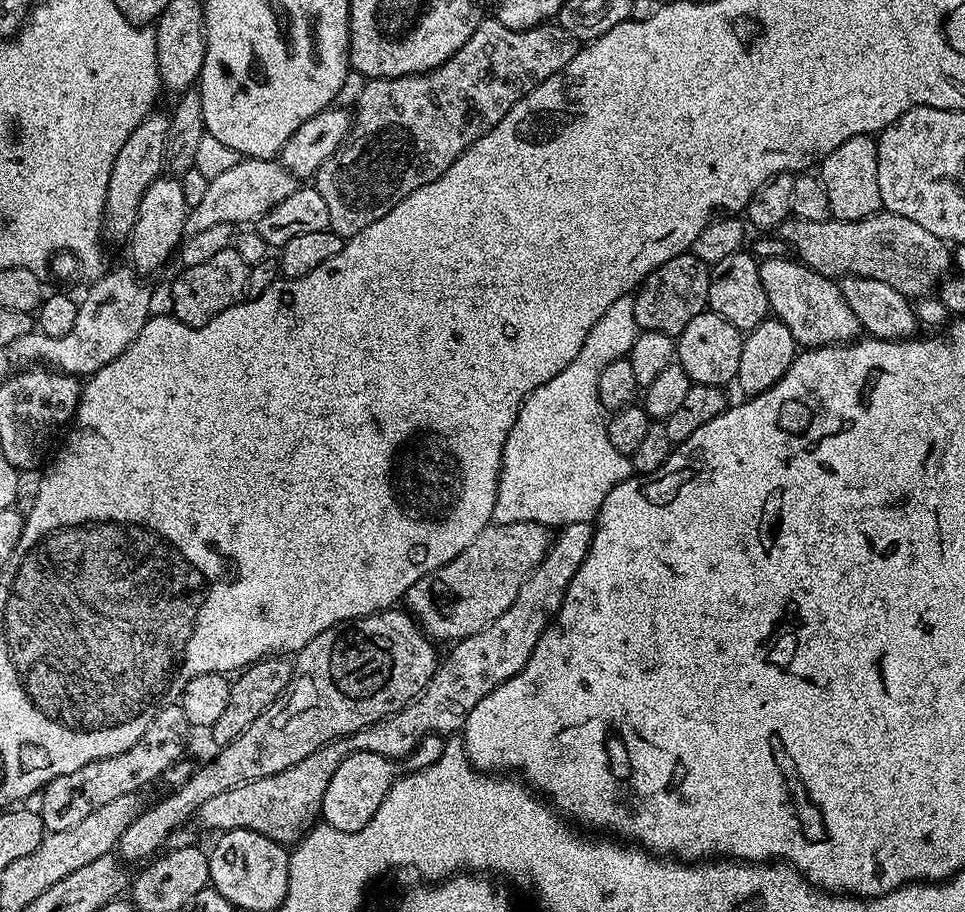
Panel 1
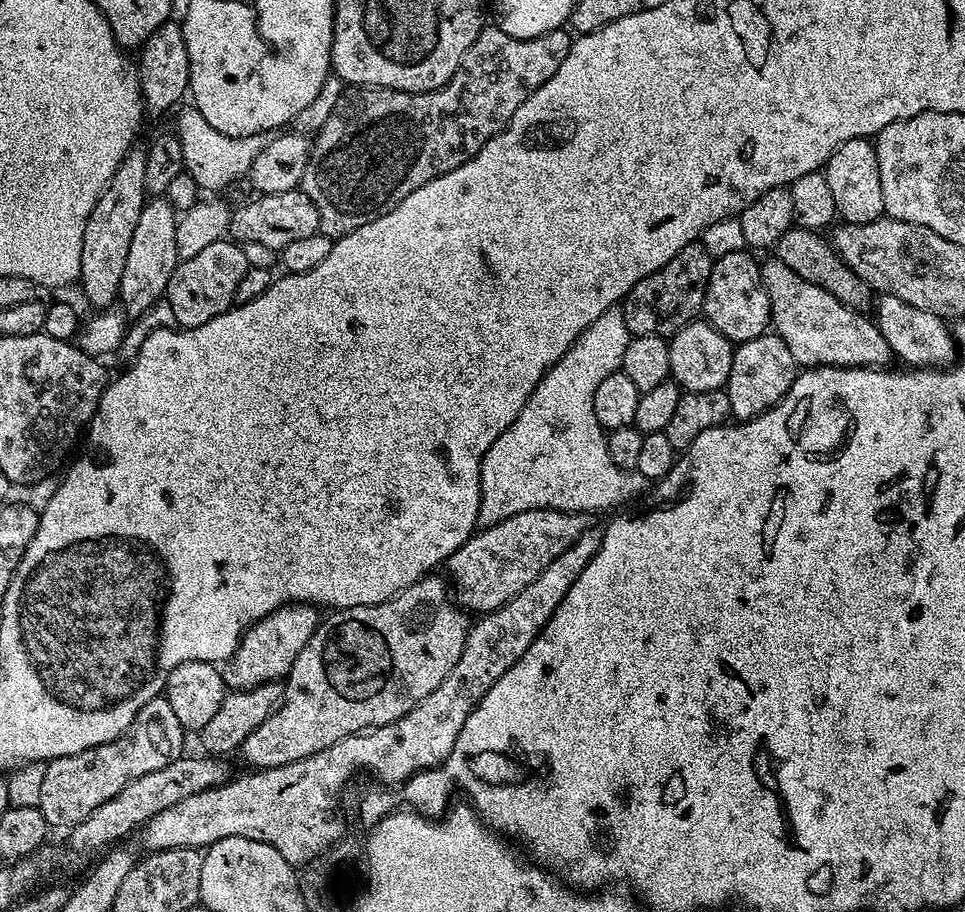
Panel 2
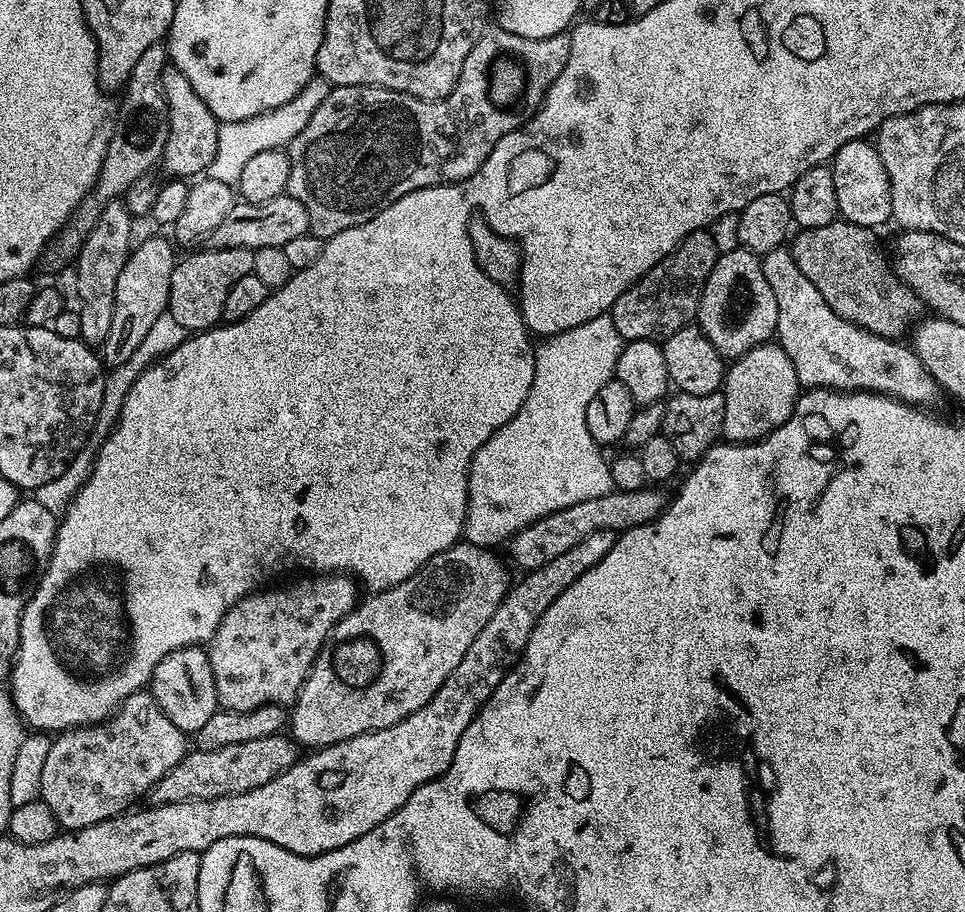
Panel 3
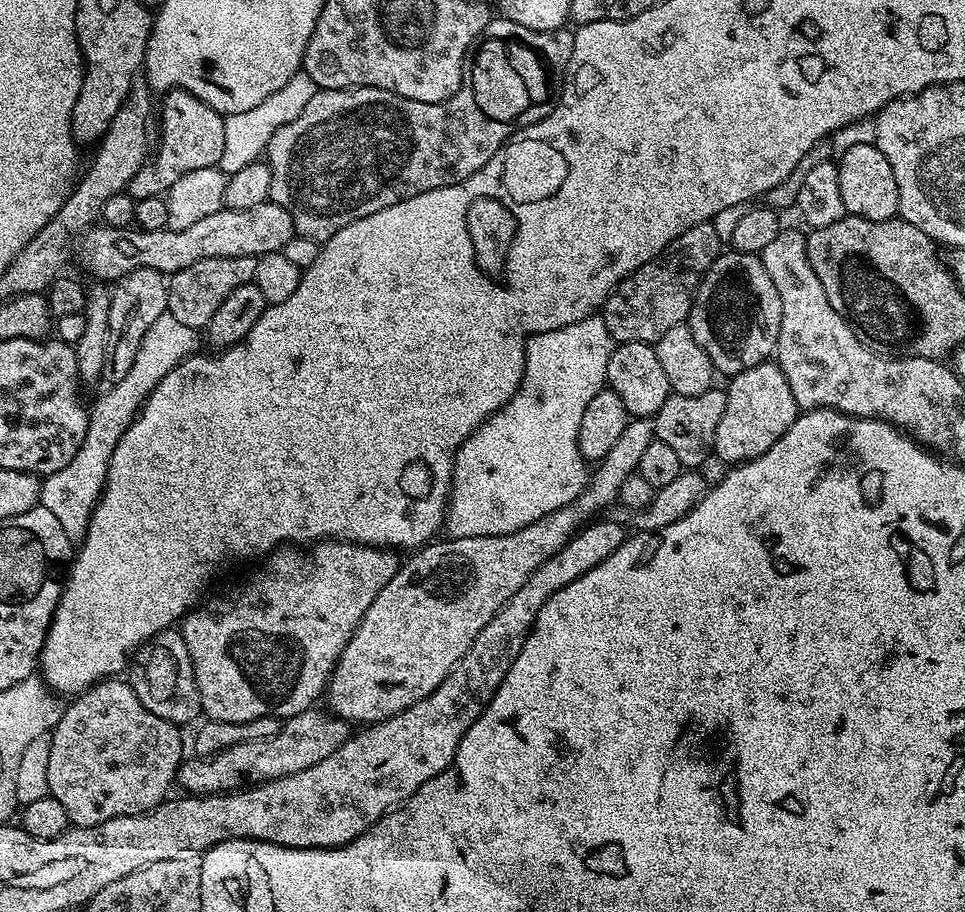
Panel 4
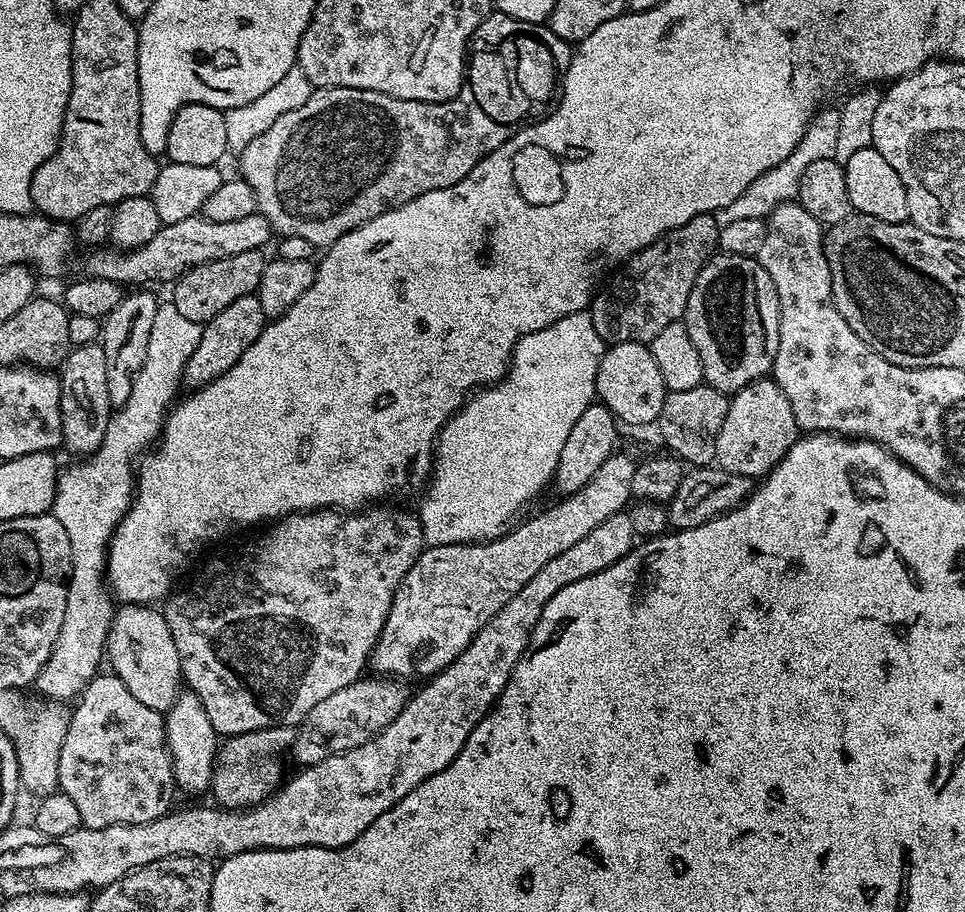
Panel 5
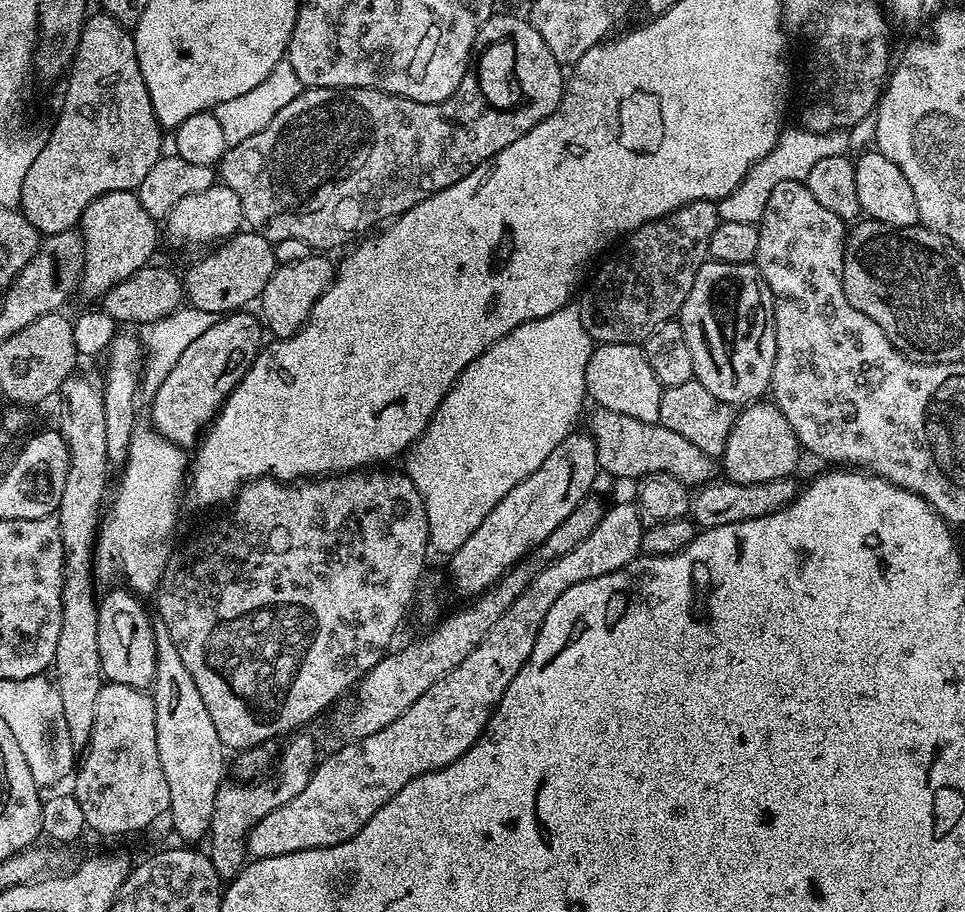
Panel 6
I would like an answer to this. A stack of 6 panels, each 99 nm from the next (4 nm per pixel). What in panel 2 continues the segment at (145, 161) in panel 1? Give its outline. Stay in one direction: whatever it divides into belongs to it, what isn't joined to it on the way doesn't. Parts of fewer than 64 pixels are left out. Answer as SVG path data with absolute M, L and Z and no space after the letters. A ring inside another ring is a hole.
M129 151L124 161L114 170L114 178L102 190L90 218L86 222L86 234L82 234L82 270L78 288L93 304L93 309L108 310L117 303L122 282L122 270L126 270L126 254L130 254L130 238L142 218L146 203L146 158L147 151Z

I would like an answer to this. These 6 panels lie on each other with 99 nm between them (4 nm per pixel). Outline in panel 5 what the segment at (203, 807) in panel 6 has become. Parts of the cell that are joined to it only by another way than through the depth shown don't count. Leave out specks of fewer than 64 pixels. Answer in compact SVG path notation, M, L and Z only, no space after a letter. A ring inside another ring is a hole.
M191 690L181 691L176 701L168 707L164 716L164 733L172 759L172 779L175 787L184 792L207 793L212 782L212 767L216 765L218 737L214 726L210 726L206 706L198 702Z

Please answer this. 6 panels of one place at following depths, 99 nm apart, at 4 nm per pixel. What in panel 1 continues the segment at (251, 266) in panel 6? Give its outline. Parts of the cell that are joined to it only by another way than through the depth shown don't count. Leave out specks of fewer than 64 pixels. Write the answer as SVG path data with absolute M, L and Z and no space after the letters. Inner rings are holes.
M235 247L218 250L206 262L198 262L198 266L190 266L180 270L176 280L171 281L174 294L174 310L172 315L191 328L201 328L210 318L222 314L222 310L234 307L245 299L248 291L249 265L236 252Z

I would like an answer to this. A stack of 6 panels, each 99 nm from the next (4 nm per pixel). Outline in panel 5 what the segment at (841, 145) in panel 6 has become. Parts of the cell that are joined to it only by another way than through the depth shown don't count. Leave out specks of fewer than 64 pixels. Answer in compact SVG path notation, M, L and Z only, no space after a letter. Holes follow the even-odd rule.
M826 108L818 112L804 131L803 138L794 152L778 166L772 167L765 174L759 175L750 182L750 186L731 203L729 211L734 214L747 214L750 217L765 219L778 205L793 201L797 197L798 186L801 185L802 176L810 163L821 161L823 158L835 159L840 118L837 109L827 110Z

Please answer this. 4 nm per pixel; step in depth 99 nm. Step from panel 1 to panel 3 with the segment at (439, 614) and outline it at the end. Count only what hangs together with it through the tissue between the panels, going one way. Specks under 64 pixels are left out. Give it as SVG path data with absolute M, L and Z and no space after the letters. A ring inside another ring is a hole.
M645 486L633 492L610 491L602 494L602 498L590 498L586 502L574 502L574 506L566 506L554 514L546 514L546 518L538 518L530 526L526 526L521 532L515 532L507 541L507 559L524 568L525 573L533 572L535 568L546 566L546 562L554 562L570 550L570 546L578 546L582 538L594 534L597 530L610 530L614 533L622 533L634 526L642 526L668 507L669 497L664 496L660 486Z

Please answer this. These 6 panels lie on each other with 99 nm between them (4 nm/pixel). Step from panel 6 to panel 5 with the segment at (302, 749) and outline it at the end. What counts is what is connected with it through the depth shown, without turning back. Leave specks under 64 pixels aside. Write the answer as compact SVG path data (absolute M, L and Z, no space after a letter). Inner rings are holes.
M295 727L250 730L250 734L227 737L217 747L216 765L212 767L210 796L216 799L213 801L225 810L247 810L273 796L285 779L276 752L291 753L295 740Z

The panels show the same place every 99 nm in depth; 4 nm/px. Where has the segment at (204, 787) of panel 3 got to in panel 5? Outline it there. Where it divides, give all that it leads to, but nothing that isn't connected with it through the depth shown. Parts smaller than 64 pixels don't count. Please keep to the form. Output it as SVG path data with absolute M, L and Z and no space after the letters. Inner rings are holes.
M372 674L354 681L350 686L342 686L342 690L318 702L318 706L314 706L314 710L310 710L310 714L306 714L304 721L298 725L291 759L296 759L300 766L317 764L334 754L354 750L367 740L373 740L379 732L386 730L386 726L390 726L390 722L394 722L394 718L398 718L407 704L410 689L404 684L407 683L396 678Z

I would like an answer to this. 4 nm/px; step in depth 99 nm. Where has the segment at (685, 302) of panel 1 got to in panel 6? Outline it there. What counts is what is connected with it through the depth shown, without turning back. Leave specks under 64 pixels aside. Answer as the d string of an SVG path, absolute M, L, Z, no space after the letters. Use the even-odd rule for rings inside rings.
M699 200L623 237L616 257L595 269L596 277L580 308L584 328L593 341L643 345L658 326L677 319L698 270L709 259L710 234L720 222L717 205Z

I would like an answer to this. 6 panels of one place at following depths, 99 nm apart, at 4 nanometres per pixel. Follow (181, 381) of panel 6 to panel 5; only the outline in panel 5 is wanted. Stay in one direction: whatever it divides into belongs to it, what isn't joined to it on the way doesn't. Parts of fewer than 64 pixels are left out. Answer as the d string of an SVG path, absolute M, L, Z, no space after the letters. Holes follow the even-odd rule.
M259 295L243 296L230 302L230 306L222 310L222 314L203 325L202 342L198 342L198 350L190 354L190 362L186 362L183 383L189 384L189 389L195 390L226 374L226 370L230 370L230 366L234 366L242 358L242 354L246 354L246 350L256 341L258 334L262 334L265 323L266 317Z

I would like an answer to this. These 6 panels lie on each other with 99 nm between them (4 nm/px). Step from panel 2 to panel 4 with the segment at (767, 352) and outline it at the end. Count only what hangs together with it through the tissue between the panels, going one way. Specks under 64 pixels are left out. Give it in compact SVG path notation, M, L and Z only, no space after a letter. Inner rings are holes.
M765 362L742 370L727 381L726 410L718 421L718 431L714 433L712 451L715 459L725 460L725 465L735 466L758 458L790 430L795 422L798 409L794 402L794 393L790 391L790 382L782 374L779 364Z

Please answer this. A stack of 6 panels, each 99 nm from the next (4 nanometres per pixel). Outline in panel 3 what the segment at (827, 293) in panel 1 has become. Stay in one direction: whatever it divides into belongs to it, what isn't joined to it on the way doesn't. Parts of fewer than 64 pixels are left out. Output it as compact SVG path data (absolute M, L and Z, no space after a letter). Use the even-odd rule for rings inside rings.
M787 247L770 250L760 265L762 274L766 274L766 282L770 282L770 290L774 290L774 302L778 302L775 339L780 348L786 350L790 362L794 362L801 389L879 392L881 396L892 396L903 404L935 409L942 389L907 343L875 336L834 314L834 310L826 306L826 298L818 294L814 282L798 270L798 262L794 262Z

